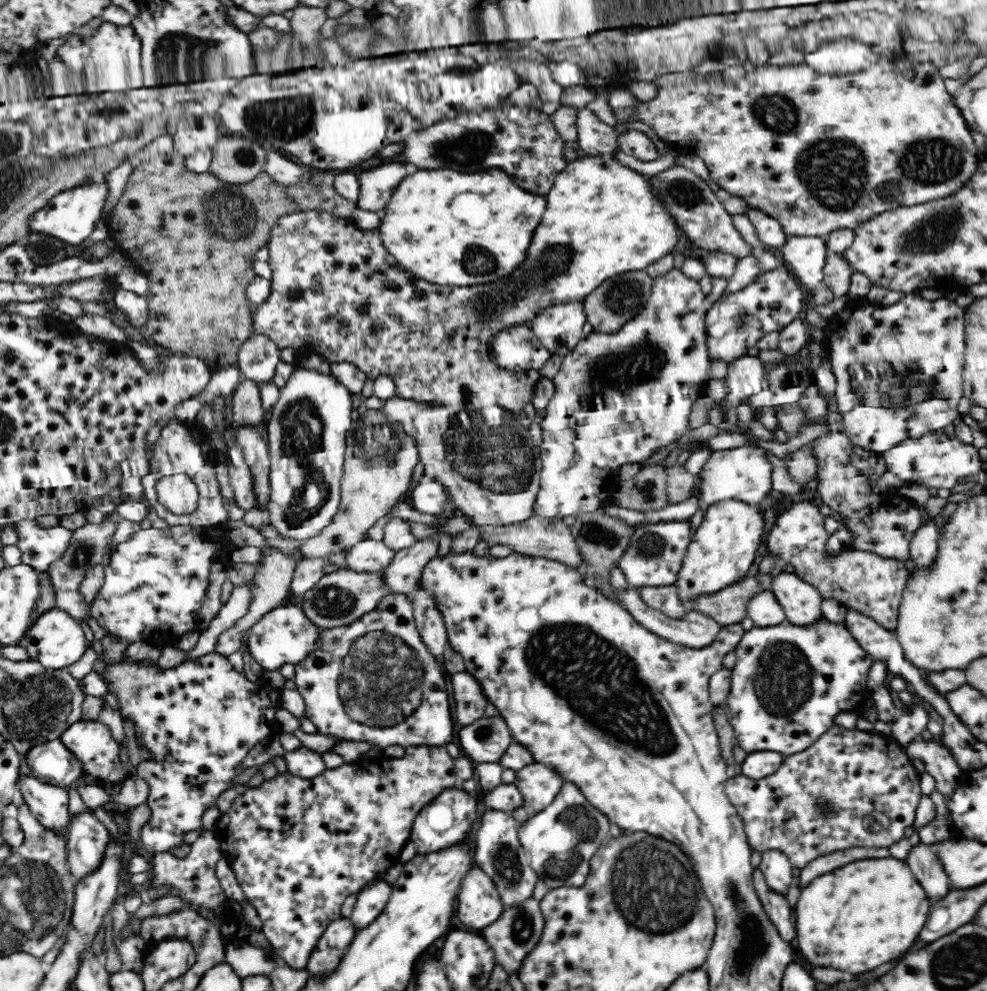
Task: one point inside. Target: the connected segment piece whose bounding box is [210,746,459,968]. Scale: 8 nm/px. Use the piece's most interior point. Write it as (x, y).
(299, 847)

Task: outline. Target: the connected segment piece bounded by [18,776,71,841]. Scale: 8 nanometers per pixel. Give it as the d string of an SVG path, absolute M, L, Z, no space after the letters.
M20 776L18 794L24 797L30 811L46 830L68 840L71 825L69 792L62 787L42 783L35 777Z

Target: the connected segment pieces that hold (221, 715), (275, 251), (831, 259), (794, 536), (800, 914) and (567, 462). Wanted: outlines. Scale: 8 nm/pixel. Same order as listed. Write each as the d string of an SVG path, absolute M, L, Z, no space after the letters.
M214 650L208 652L208 654L204 654L204 656L199 656L193 661L184 660L184 662L180 663L178 666L168 670L160 670L157 667L156 662L153 662L155 665L150 667L149 663L150 661L145 659L141 662L123 662L123 660L121 660L112 666L107 664L109 668L109 678L111 679L111 682L113 682L112 686L110 685L108 678L105 676L102 677L108 681L108 687L110 687L111 694L113 694L113 696L117 695L117 698L119 698L119 702L115 706L117 711L122 711L122 717L129 717L134 721L138 727L137 738L141 739L148 749L154 753L153 760L150 760L150 762L142 762L139 768L134 771L134 775L146 780L150 784L151 789L150 797L148 797L147 800L147 804L151 808L151 817L141 828L141 841L143 842L144 853L151 857L153 854L158 854L158 852L170 853L172 848L176 848L176 846L183 841L182 833L204 830L202 826L202 813L204 812L204 809L215 807L214 799L219 797L224 790L234 788L232 787L234 779L244 779L241 774L242 771L237 771L236 766L248 756L250 750L254 748L260 740L280 736L283 732L275 716L277 709L282 707L282 703L280 703L281 688L274 688L266 681L260 682L260 684L250 682L242 673L239 674L237 671L234 671L226 655L222 655Z
M589 155L570 161L564 167L564 170L558 172L552 188L546 194L548 206L546 206L546 212L542 216L542 222L536 228L537 232L536 236L534 236L534 242L532 242L532 248L530 248L528 260L522 264L522 268L516 272L514 278L500 280L498 284L490 284L490 286L476 286L476 288L436 286L436 284L430 284L430 282L412 275L408 270L405 270L400 264L391 259L382 241L380 223L374 225L371 229L360 229L350 219L335 217L333 214L324 211L308 210L287 213L281 216L278 219L278 224L272 228L272 235L267 245L270 252L269 264L273 271L273 278L271 279L272 292L270 292L269 300L266 300L260 308L255 310L254 326L252 327L256 329L256 334L266 335L272 340L280 351L290 348L298 356L316 352L326 356L330 363L352 363L361 370L364 370L368 379L372 380L380 376L380 374L386 374L394 380L396 395L400 397L428 404L444 405L457 411L463 408L481 409L485 407L490 408L491 405L498 405L516 415L521 410L524 410L526 404L532 403L534 386L540 380L541 375L538 371L512 373L498 367L494 368L492 362L488 362L488 356L486 356L488 340L490 340L488 336L498 332L501 328L516 324L516 322L528 322L536 312L540 312L546 306L562 304L564 300L584 300L602 282L606 282L617 274L628 272L628 270L644 271L652 262L656 262L656 260L664 258L666 254L670 254L672 250L676 250L680 237L684 236L684 233L680 229L680 225L676 223L676 217L672 217L672 213L668 211L666 203L662 199L658 199L658 195L651 190L648 179L649 176L642 175L630 169L630 167L626 167L616 160L614 156Z
M827 250L823 272L825 275L823 283L832 289L836 299L841 299L849 294L849 286L854 271L843 254Z
M810 497L794 498L777 509L776 521L770 528L766 538L767 554L774 558L775 562L784 562L784 564L792 566L793 573L800 580L814 586L823 600L836 600L845 607L846 611L857 612L888 630L894 629L897 626L904 585L909 576L906 564L898 559L884 558L854 548L840 549L835 553L828 553L826 544L830 534L824 529L823 521L824 516L820 512L819 506L812 503Z
M894 857L882 858L882 860L856 860L852 864L846 864L842 868L836 868L816 880L812 880L812 884L808 888L802 890L800 894L800 900L796 904L794 910L796 913L795 929L798 930L798 936L795 940L798 940L796 946L800 946L800 950L808 956L808 960L812 964L818 964L818 966L828 966L828 968L834 968L834 970L842 970L842 972L850 972L850 974L862 974L862 972L868 972L868 970L874 970L886 962L892 962L896 960L898 956L902 956L902 952L908 952L914 942L918 940L926 920L928 920L928 914L930 914L930 898L928 894L924 892L924 888L918 884L918 880L914 878L914 874L910 872L910 868L902 862L902 859L896 859Z
M674 268L667 274L658 276L655 279L654 284L652 284L650 299L645 304L645 308L636 317L629 319L618 332L608 334L592 331L563 357L562 367L558 374L556 374L556 377L553 378L556 392L545 408L544 416L542 416L543 442L539 446L542 470L539 478L540 490L534 504L536 515L556 519L562 519L565 516L578 518L580 514L603 508L605 503L611 498L611 494L609 494L606 488L607 484L616 475L621 466L632 464L632 462L643 464L644 460L655 450L674 442L674 440L686 434L690 426L688 418L690 418L690 412L692 412L692 404L698 398L707 395L706 382L710 379L711 365L708 345L706 345L705 327L705 317L709 308L704 305L704 300L706 300L706 296L701 292L699 283L686 278L680 270Z

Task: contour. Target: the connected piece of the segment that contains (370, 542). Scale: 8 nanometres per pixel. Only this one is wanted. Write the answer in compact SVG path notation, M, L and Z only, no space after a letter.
M370 538L362 540L345 554L346 569L358 573L374 573L381 571L395 555L384 541Z

